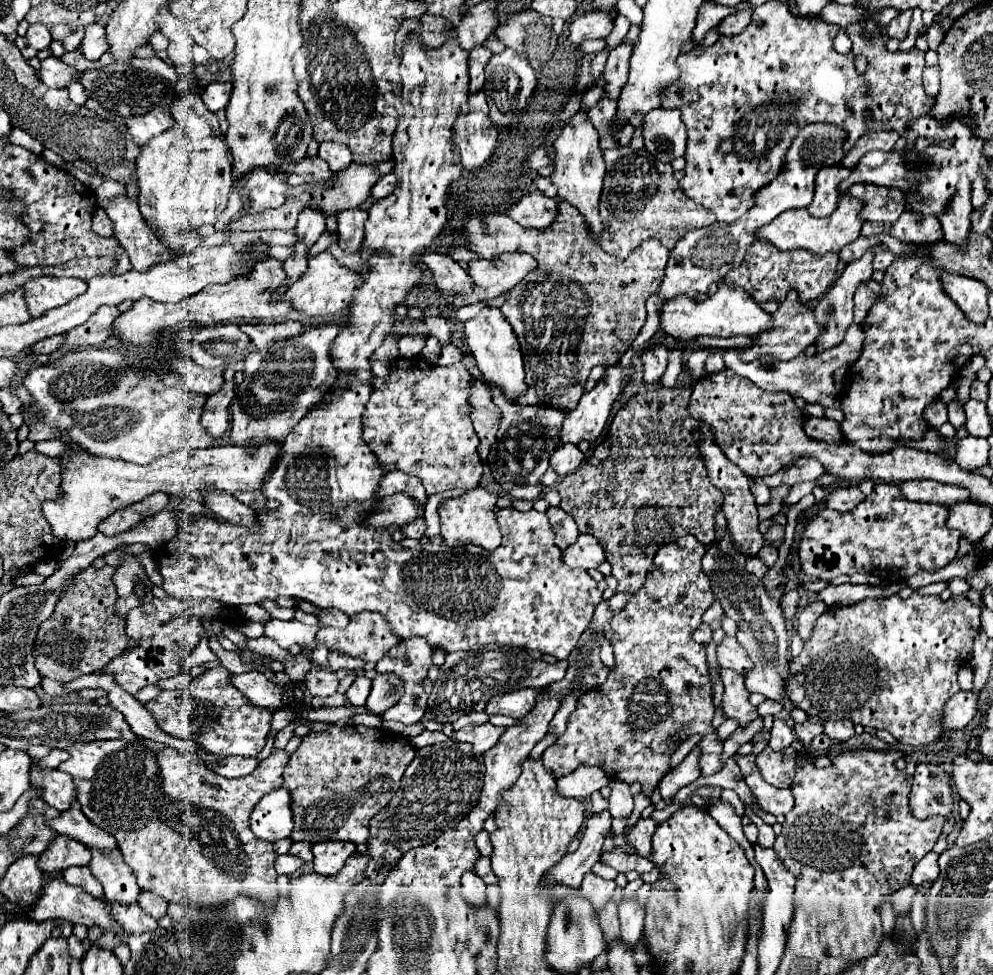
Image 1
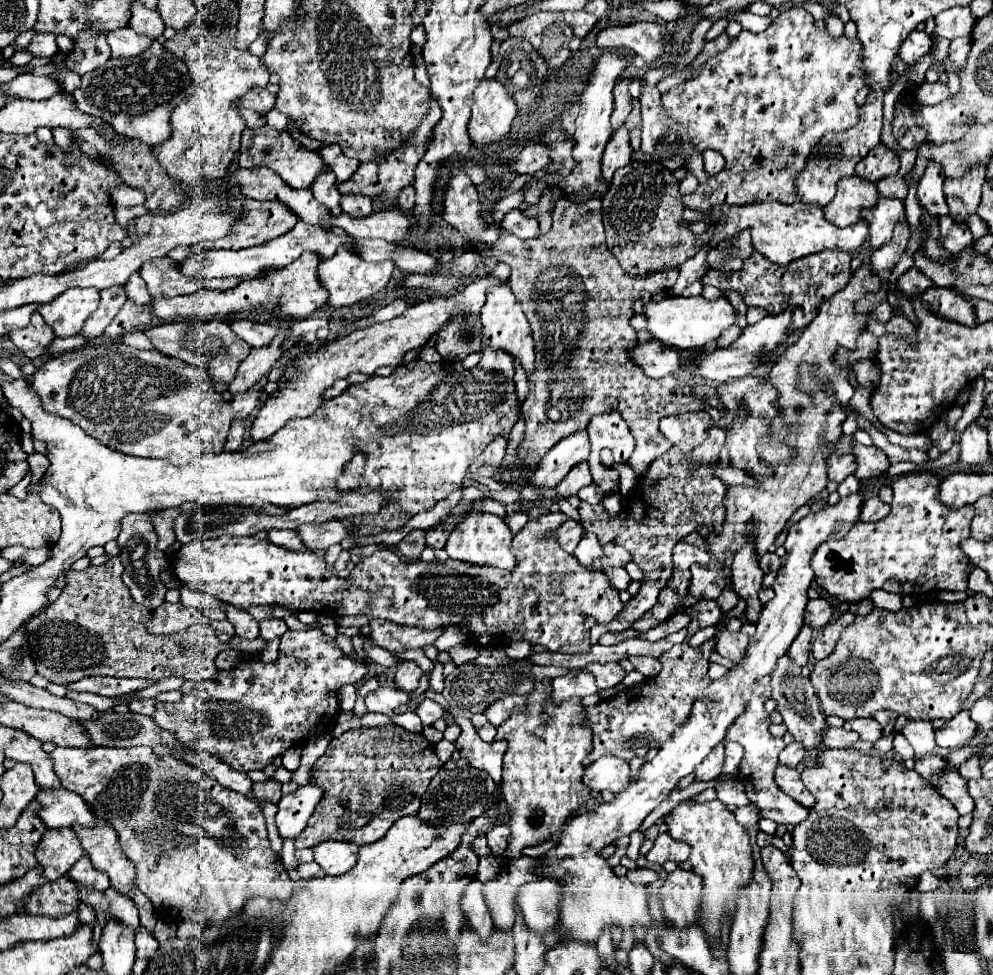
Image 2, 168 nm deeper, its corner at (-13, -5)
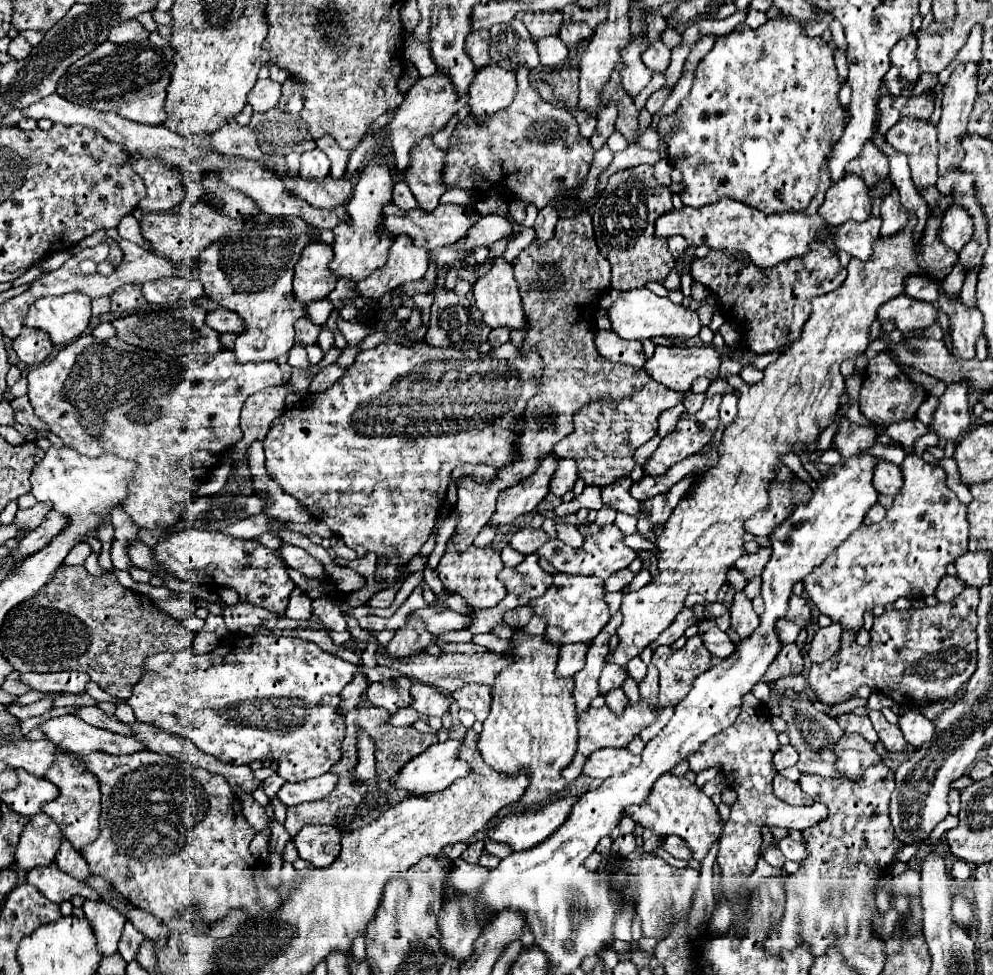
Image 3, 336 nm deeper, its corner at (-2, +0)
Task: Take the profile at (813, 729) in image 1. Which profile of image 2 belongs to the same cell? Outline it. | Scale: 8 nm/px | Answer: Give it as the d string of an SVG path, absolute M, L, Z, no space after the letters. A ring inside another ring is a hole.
M827 728L823 732L823 746L825 748L849 748L857 740L857 734L847 732L843 728Z

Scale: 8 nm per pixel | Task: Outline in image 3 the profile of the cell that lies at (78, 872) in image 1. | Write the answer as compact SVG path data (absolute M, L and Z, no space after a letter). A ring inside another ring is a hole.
M62 839L60 849L58 849L58 853L56 853L56 865L58 865L62 871L70 873L72 877L76 877L76 879L80 879L80 881L84 881L86 877L90 877L90 871L88 871L88 865L86 865L84 857L82 857L82 855L70 845L70 841L66 841L66 839Z

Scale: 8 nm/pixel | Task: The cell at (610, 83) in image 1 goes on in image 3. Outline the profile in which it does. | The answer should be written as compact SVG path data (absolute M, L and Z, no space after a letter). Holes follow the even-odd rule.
M608 103L600 113L598 113L598 125L596 125L596 131L594 135L590 137L590 145L594 149L600 149L608 137L614 133L614 121L616 121L616 105L614 103Z

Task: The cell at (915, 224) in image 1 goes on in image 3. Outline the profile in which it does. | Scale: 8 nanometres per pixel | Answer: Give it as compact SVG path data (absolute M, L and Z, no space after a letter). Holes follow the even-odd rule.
M952 205L942 219L942 229L940 229L940 239L954 249L956 253L972 239L974 235L974 221L966 213L964 207Z

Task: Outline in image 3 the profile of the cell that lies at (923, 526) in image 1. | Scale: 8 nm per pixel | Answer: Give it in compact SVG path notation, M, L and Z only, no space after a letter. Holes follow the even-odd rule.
M908 455L900 469L904 475L904 487L898 497L894 497L894 505L888 509L884 521L856 529L802 581L808 597L818 607L818 611L822 615L828 615L834 623L840 623L844 631L858 633L864 625L864 613L872 611L876 605L892 605L898 597L922 599L934 595L940 579L946 575L946 565L968 551L966 505L960 503L956 493L946 487L944 469L928 465L918 455Z

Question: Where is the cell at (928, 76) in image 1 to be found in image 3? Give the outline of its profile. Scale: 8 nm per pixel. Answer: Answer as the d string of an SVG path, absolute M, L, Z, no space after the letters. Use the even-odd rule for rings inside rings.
M922 93L920 97L894 97L894 109L900 111L900 117L914 117L914 119L930 119L934 113L934 101Z

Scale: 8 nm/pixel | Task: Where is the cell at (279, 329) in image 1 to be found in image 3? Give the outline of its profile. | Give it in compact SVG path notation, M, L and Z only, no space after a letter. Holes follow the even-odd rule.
M218 307L218 309L208 311L206 325L210 325L218 333L226 333L226 331L242 333L244 331L242 317L238 317L238 313L234 313L234 311L228 311L226 307Z

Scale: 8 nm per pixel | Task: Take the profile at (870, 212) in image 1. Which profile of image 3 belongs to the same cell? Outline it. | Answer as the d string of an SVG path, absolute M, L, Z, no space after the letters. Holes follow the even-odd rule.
M870 217L864 223L846 221L838 225L832 233L836 249L846 251L860 261L868 261L872 255L872 245L880 233L880 223L882 221L878 217Z

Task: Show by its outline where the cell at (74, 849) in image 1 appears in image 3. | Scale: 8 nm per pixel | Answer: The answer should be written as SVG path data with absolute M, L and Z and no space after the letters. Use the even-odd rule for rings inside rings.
M36 813L20 833L20 843L16 847L16 865L24 871L40 865L50 865L60 841L62 833L54 819L44 813Z

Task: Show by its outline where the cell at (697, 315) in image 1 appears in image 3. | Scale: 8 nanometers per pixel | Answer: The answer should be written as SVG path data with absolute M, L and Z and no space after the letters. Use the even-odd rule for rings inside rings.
M632 289L624 291L606 311L610 319L610 329L618 333L622 339L652 339L652 337L696 337L700 331L700 319L696 311L684 309L682 305L674 305L668 297L658 297L648 289Z

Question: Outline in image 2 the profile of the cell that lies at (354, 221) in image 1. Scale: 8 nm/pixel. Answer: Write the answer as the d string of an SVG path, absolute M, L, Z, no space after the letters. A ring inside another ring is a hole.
M341 198L341 208L345 214L351 214L355 218L367 218L373 214L373 202L371 198Z

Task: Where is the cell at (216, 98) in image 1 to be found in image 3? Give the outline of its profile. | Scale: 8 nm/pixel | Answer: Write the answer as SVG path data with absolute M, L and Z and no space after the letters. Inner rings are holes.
M258 79L254 89L248 93L248 103L254 111L264 113L268 109L274 109L280 103L282 97L282 85L272 79Z

